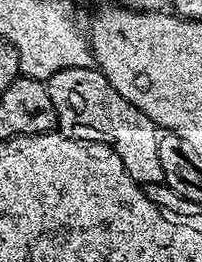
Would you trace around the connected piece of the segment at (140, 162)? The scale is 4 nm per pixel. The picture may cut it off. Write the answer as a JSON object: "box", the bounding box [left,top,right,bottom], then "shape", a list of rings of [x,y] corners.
{"box":[45,67,163,185],"shape":[[[66,67],[53,73],[45,81],[47,92],[53,101],[58,134],[79,139],[83,143],[103,143],[121,157],[121,165],[140,185],[163,183],[161,153],[159,152],[160,128],[137,105],[125,101],[117,89],[103,75],[90,67]]]}

